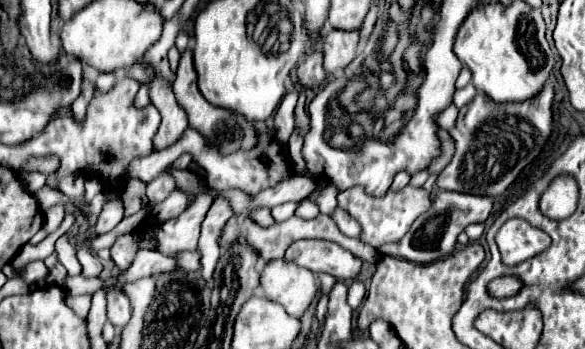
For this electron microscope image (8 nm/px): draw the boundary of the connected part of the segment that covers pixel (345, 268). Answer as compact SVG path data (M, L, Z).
M297 240L287 248L285 260L291 264L297 264L297 266L303 266L303 268L311 268L313 272L327 272L327 274L335 276L337 280L353 280L359 274L361 264L363 264L349 250L345 250L343 246L329 242L329 240Z

